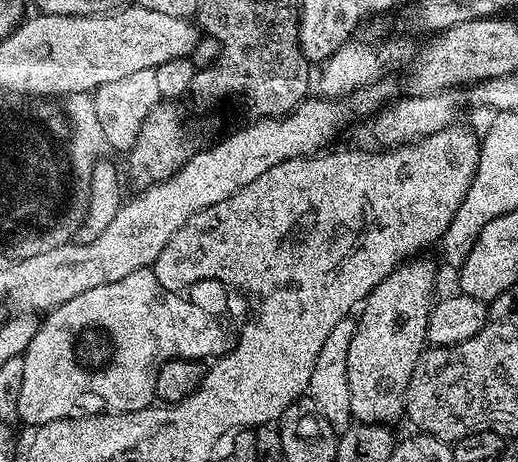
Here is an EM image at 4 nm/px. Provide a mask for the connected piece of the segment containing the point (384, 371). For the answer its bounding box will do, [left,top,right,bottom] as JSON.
[347,256,437,424]

